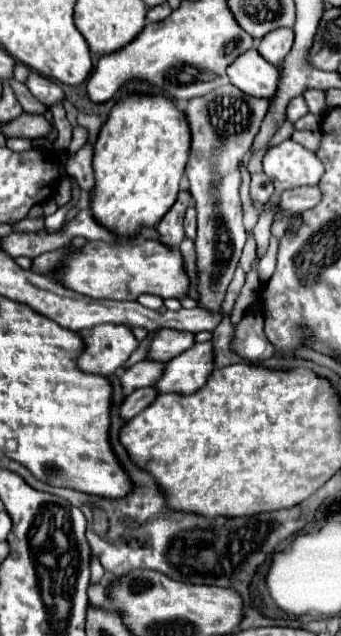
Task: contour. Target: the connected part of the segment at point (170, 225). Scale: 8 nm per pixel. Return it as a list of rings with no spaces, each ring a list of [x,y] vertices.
[[[181,190],[173,208],[157,224],[157,240],[161,244],[173,248],[173,250],[179,248],[181,240],[185,238],[185,234],[183,234],[183,216],[185,216],[185,210],[187,210],[189,202],[191,202],[191,194]]]

